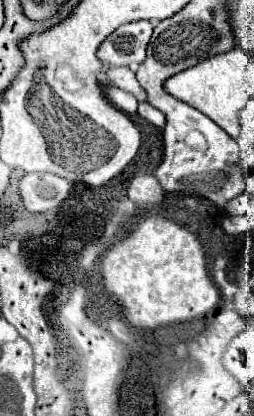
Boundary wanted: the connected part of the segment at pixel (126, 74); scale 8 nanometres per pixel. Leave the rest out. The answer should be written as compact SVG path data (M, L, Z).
M110 68L110 70L106 70L106 74L110 78L110 84L114 84L116 88L122 88L122 90L134 94L138 102L146 100L146 90L138 84L136 74L130 68Z

